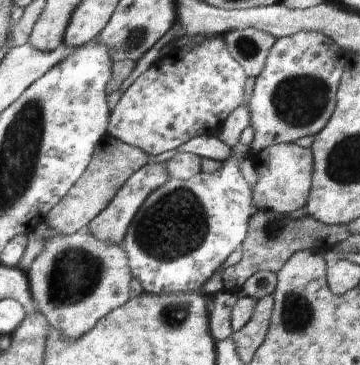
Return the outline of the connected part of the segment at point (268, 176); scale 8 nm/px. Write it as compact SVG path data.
M280 143L256 153L251 159L257 172L257 183L253 187L253 205L257 205L258 210L287 214L305 207L312 189L314 165L311 148L294 143Z

